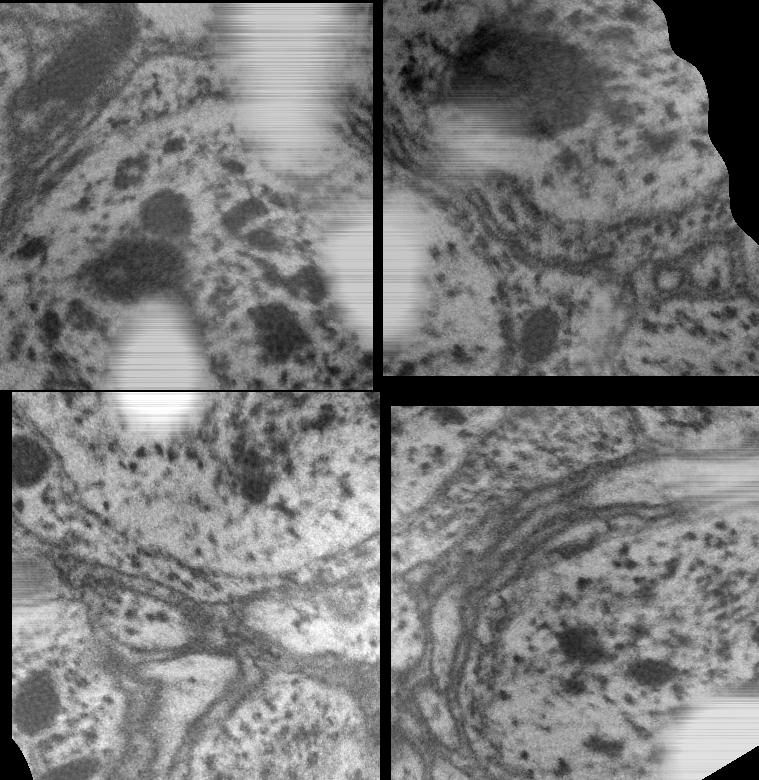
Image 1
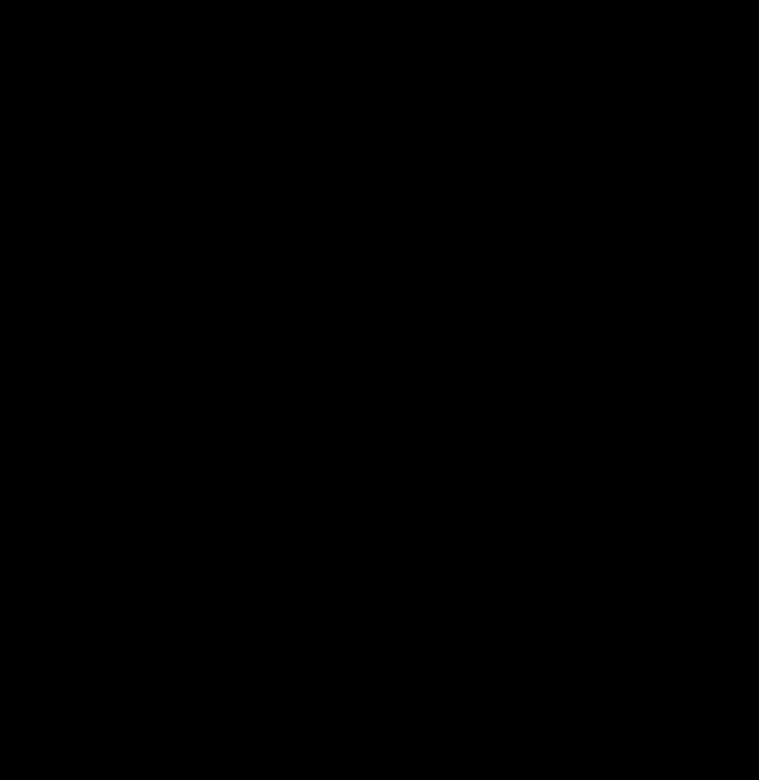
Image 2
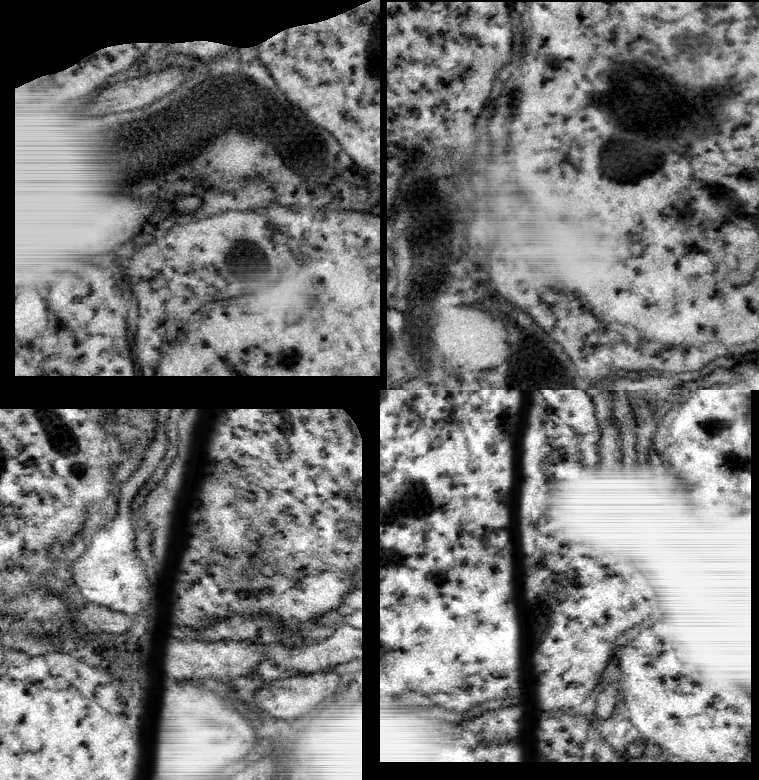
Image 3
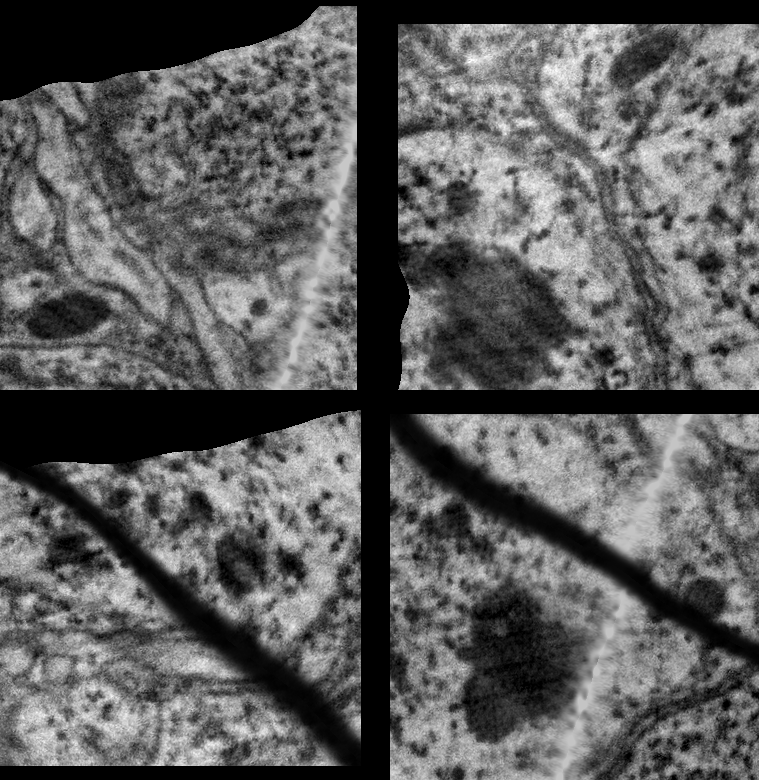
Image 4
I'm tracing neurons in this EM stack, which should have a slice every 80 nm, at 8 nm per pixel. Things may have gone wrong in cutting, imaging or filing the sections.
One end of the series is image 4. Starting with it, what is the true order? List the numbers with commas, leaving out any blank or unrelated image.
4, 3, 1

